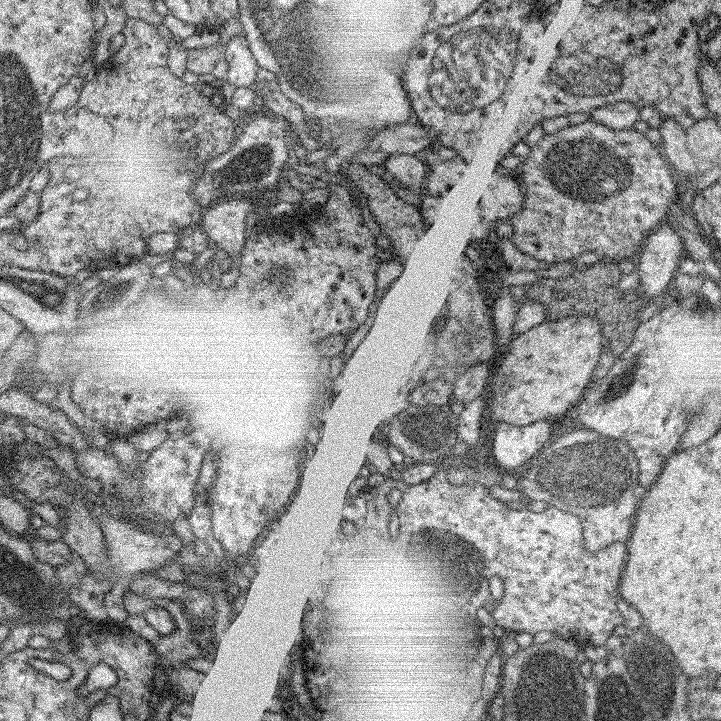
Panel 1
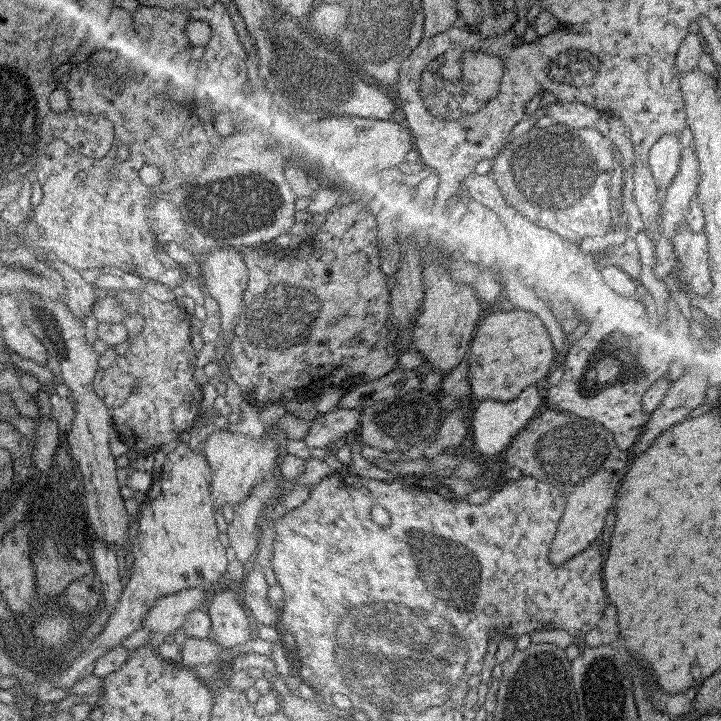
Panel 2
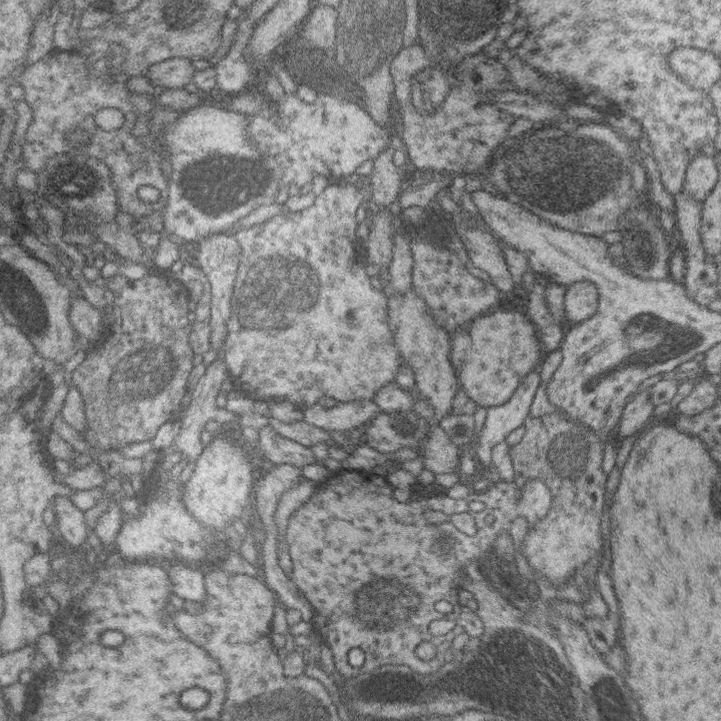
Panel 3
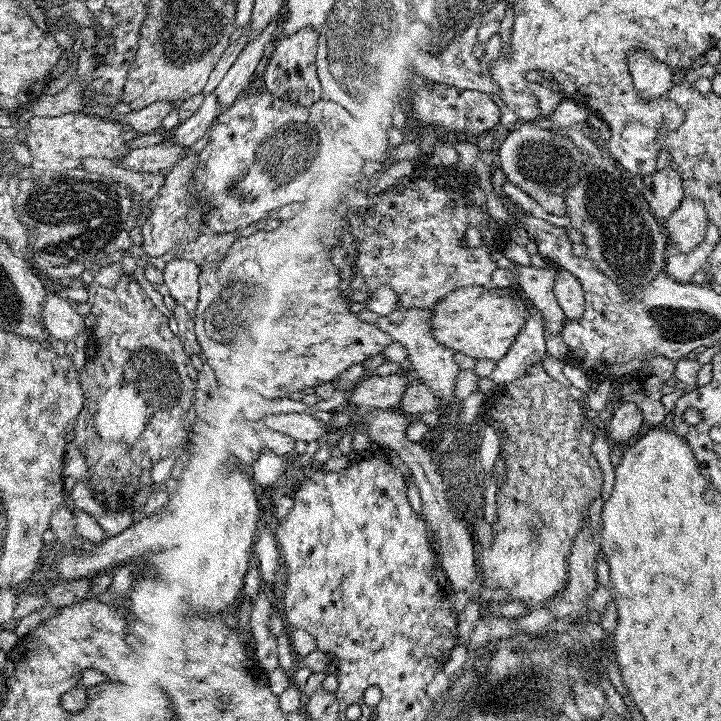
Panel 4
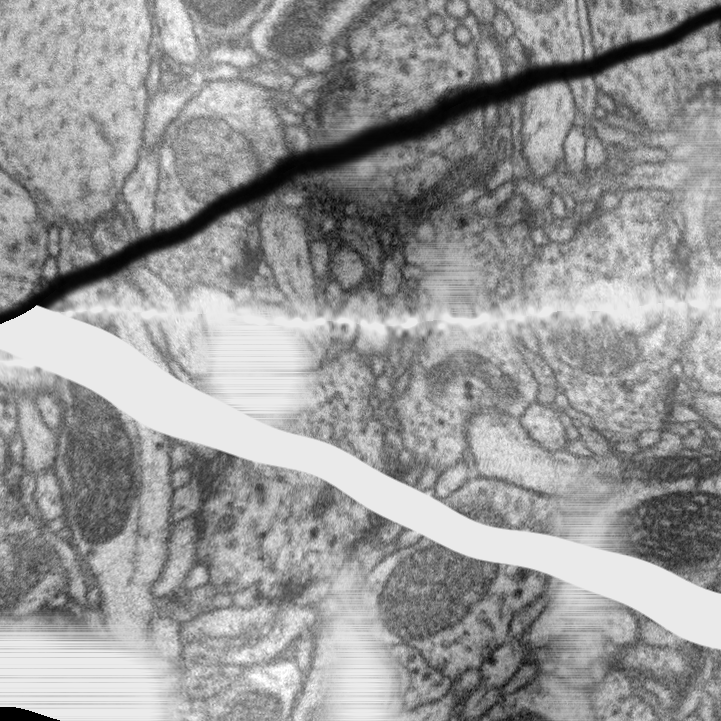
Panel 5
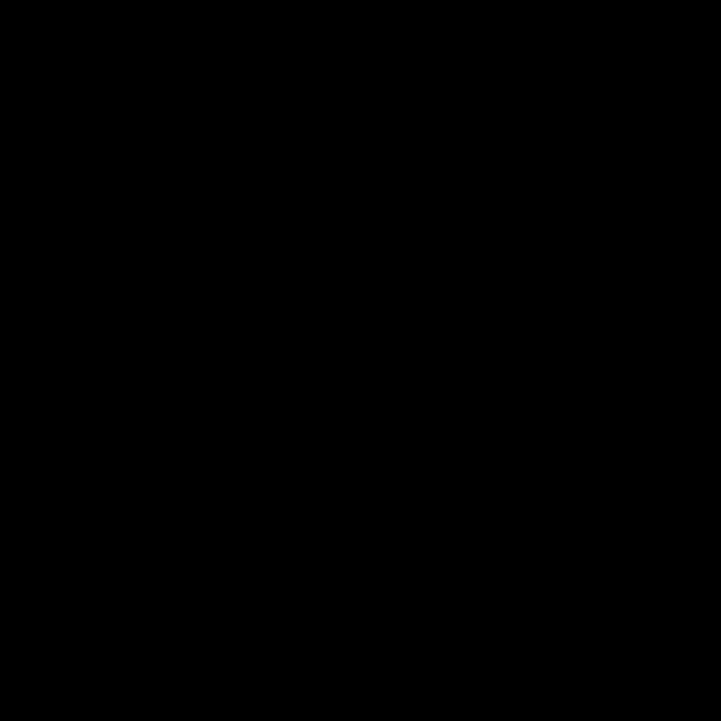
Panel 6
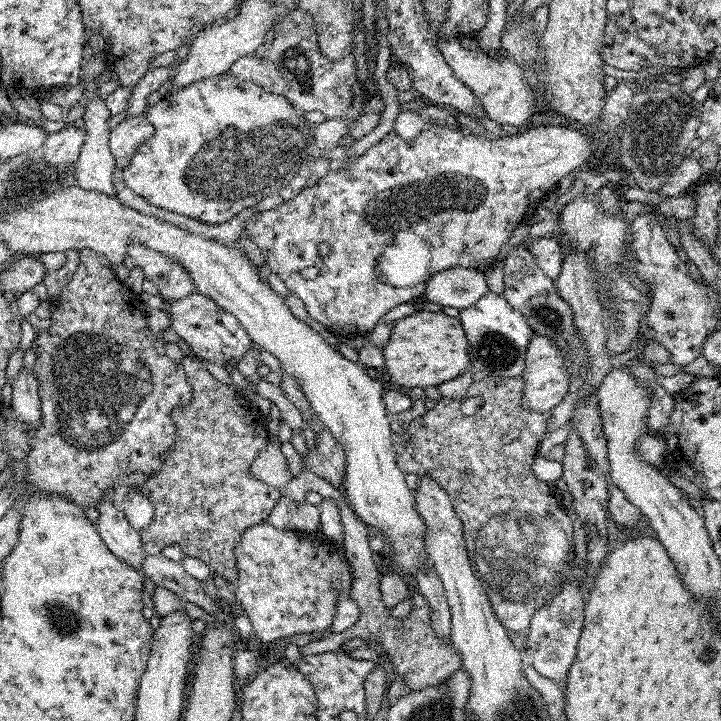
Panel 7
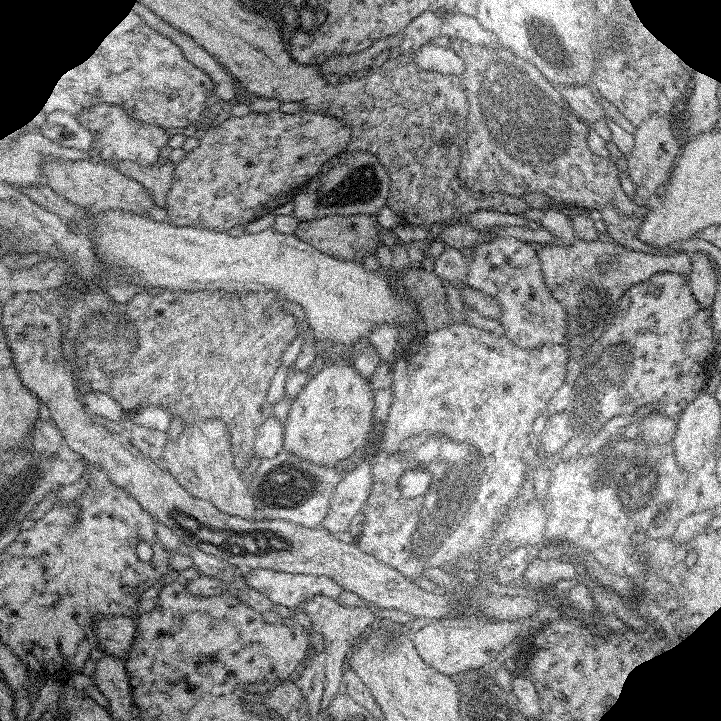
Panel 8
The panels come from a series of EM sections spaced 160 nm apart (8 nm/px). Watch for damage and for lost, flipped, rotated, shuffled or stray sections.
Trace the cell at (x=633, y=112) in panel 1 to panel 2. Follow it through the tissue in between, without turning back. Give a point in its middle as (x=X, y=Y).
(x=580, y=116)

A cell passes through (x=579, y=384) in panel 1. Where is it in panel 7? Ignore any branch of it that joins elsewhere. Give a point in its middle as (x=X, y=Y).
(x=426, y=349)

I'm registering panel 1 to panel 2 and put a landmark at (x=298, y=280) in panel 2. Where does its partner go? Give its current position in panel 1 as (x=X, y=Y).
(x=286, y=238)

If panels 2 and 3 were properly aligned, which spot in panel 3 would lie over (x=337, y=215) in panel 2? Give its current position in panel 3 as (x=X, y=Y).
(x=332, y=195)

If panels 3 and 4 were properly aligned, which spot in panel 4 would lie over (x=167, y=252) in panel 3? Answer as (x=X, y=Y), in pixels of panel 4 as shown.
(x=152, y=269)

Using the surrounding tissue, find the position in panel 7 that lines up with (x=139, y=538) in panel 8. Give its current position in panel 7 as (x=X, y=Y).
(x=634, y=412)

